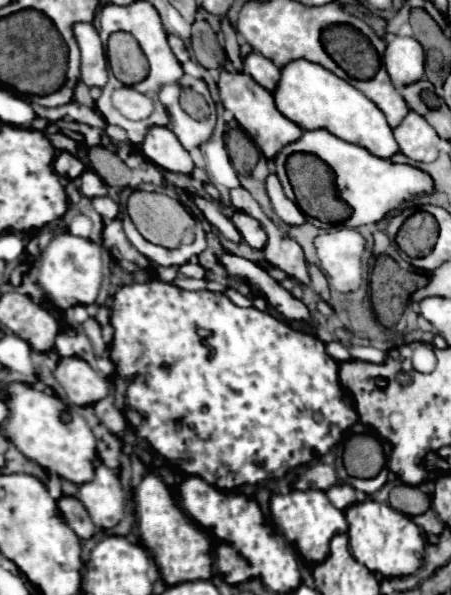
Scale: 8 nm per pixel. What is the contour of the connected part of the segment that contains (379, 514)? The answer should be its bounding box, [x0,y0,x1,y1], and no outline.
[345,500,425,578]

